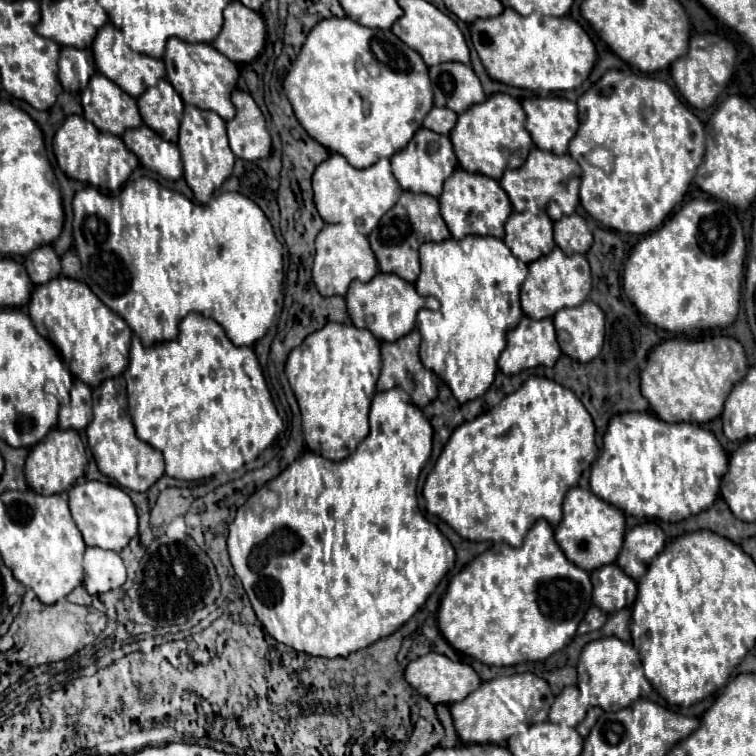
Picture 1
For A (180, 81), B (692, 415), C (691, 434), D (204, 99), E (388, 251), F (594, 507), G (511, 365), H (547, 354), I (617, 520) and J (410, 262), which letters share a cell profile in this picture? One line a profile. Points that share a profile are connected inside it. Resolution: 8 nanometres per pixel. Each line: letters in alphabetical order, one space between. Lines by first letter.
A D
B
C
E J
F I
G H

